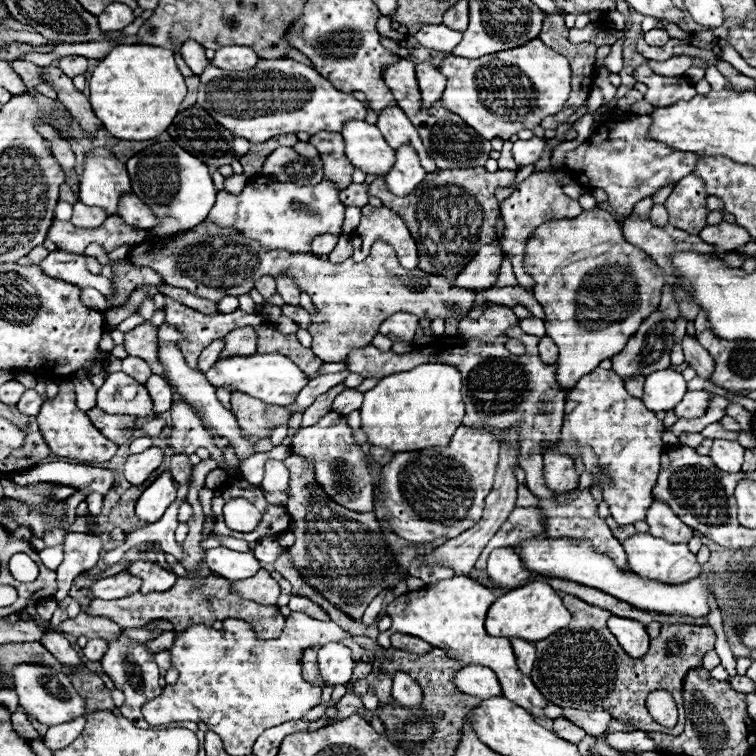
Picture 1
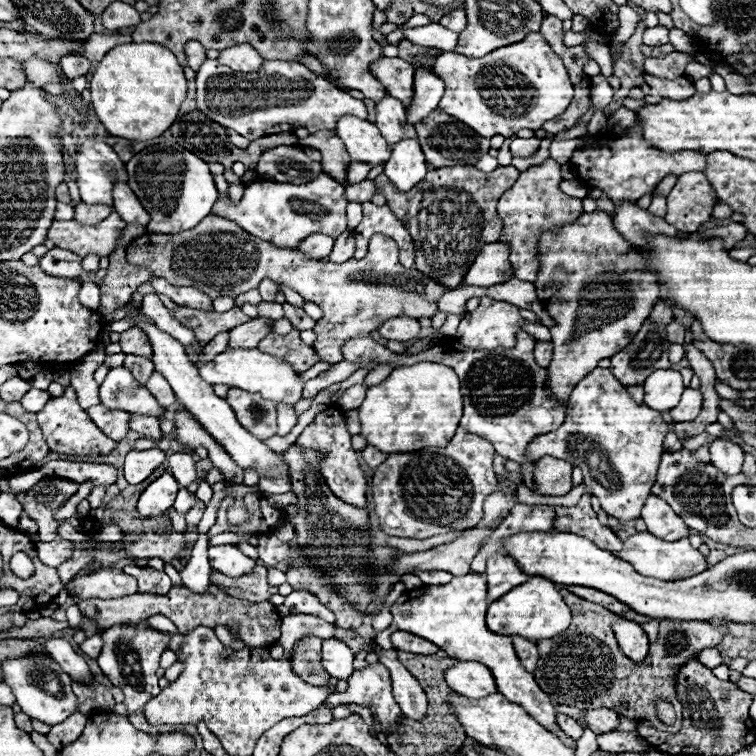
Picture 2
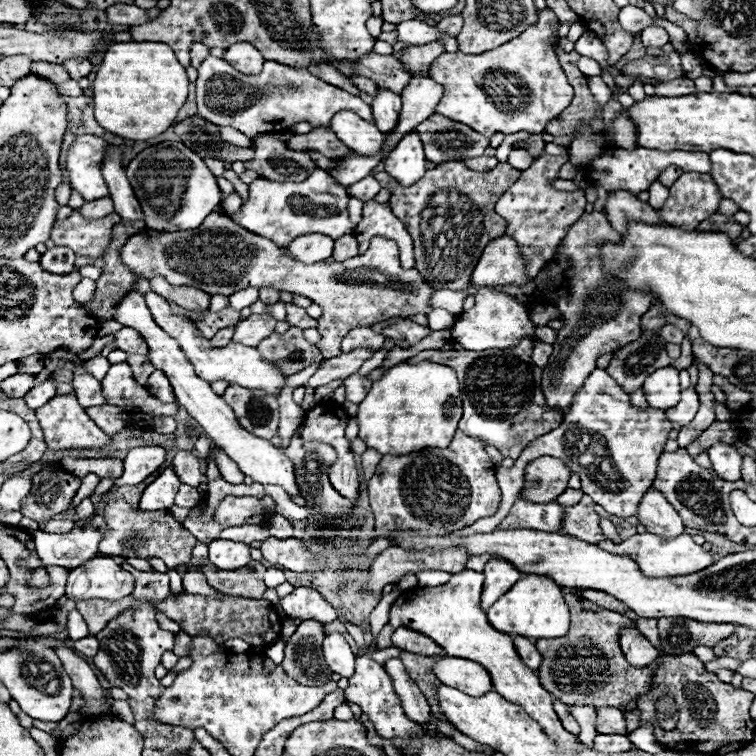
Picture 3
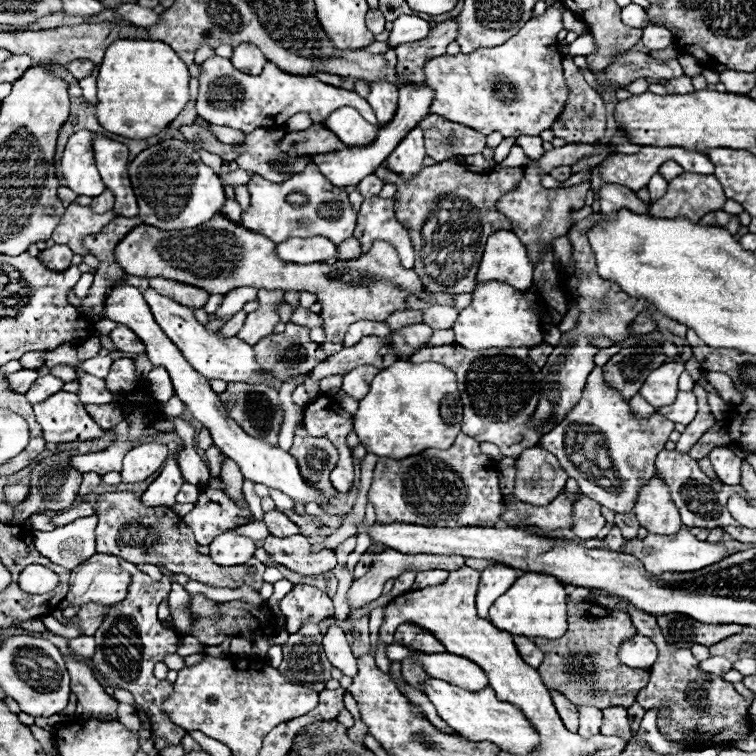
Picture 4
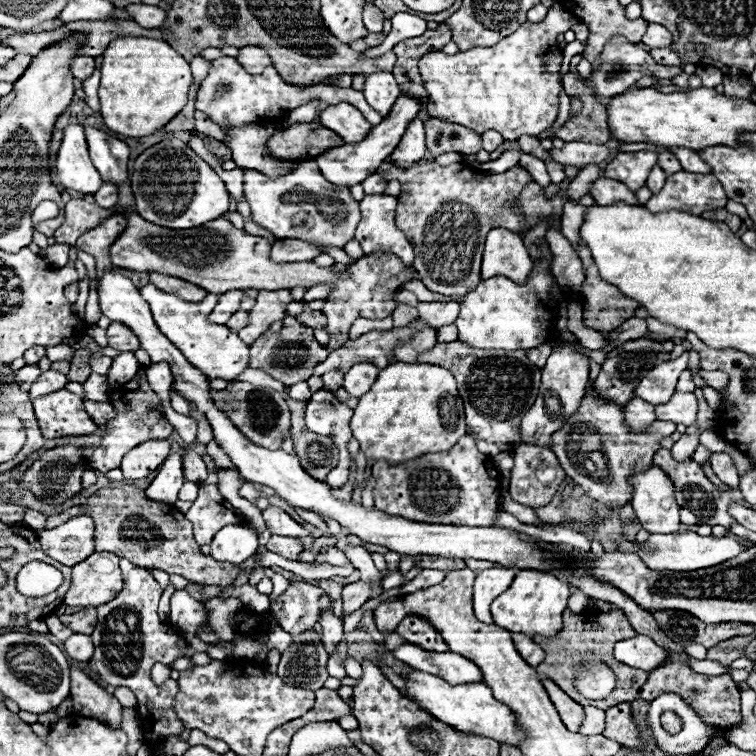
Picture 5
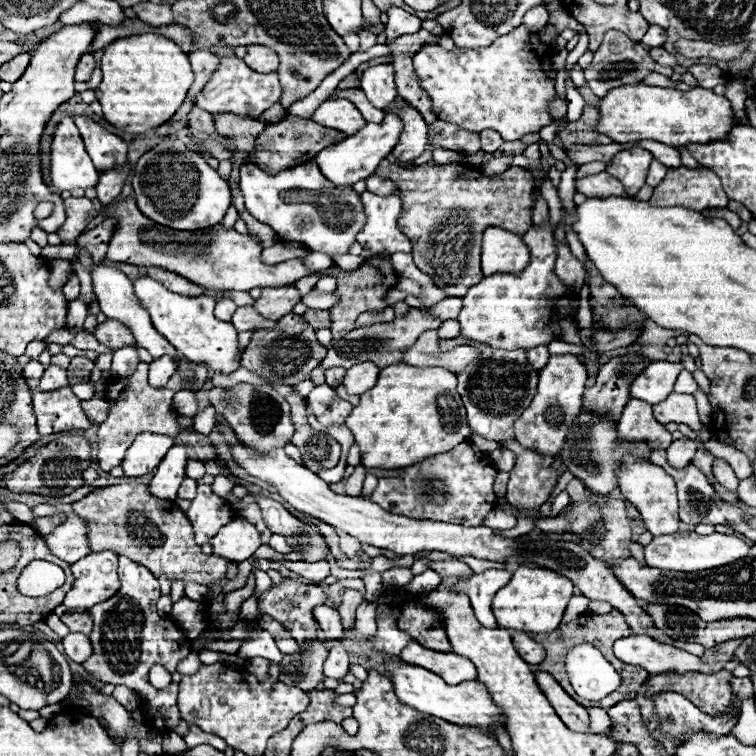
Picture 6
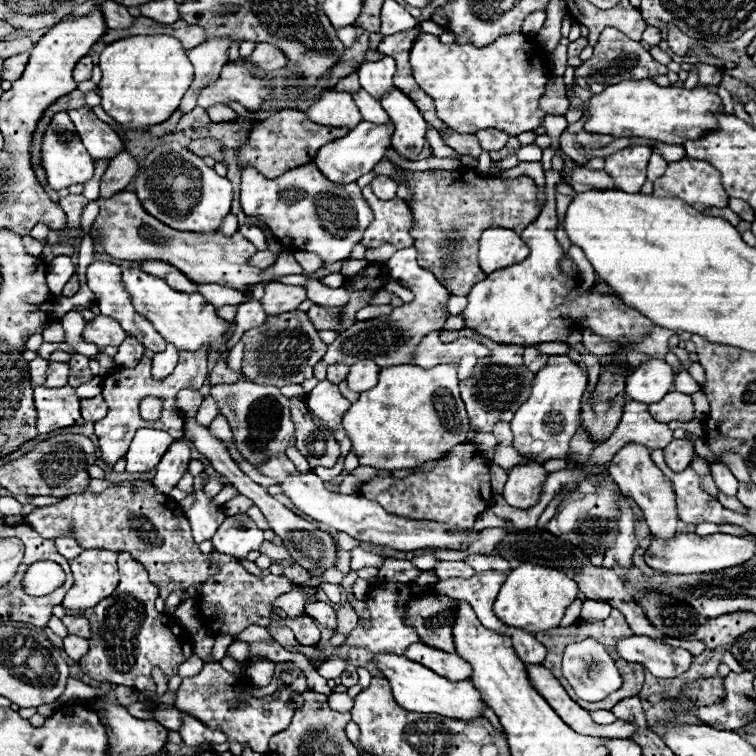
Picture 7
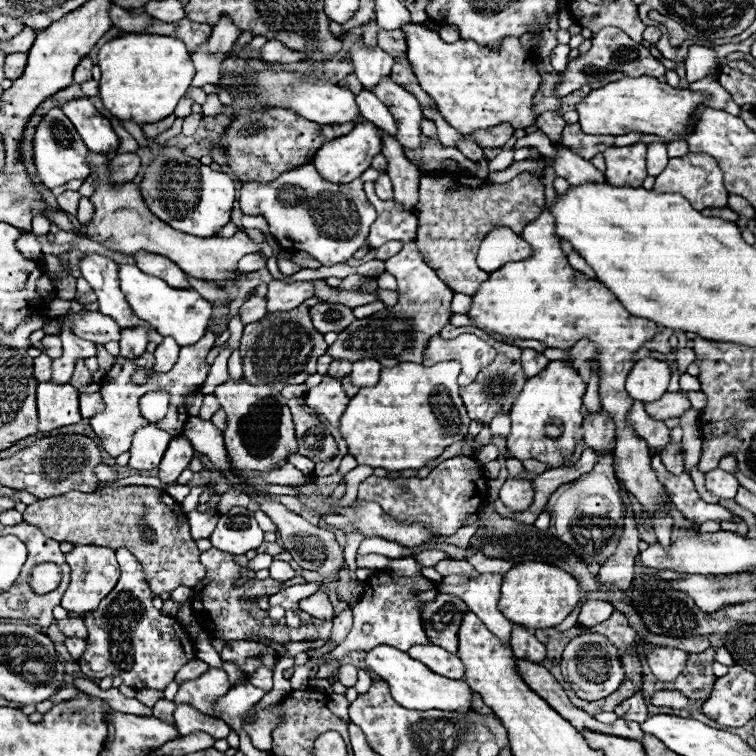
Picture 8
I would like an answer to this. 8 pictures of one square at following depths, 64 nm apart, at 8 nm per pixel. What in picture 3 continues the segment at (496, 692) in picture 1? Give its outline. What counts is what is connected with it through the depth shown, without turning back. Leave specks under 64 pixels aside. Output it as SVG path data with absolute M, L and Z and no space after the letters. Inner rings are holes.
M440 656L434 660L432 672L440 682L462 690L468 696L482 696L484 692L492 690L490 674L480 664L466 658Z

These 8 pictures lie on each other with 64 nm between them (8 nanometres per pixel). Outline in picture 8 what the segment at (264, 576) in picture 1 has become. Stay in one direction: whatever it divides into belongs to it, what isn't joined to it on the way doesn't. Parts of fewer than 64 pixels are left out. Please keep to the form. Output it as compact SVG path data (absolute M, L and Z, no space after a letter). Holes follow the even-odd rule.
M152 486L104 488L104 490L96 490L92 494L72 490L72 492L66 492L60 496L50 496L50 498L38 500L34 504L28 504L24 510L24 520L34 526L40 526L42 532L46 532L46 536L50 536L58 542L70 540L72 544L106 546L112 550L128 548L136 556L136 560L144 566L144 574L150 584L150 590L158 596L164 592L172 592L178 586L194 588L204 578L204 572L206 572L204 566L198 562L200 550L190 536L190 526L188 526L186 514L182 512L180 504L166 492L152 488Z

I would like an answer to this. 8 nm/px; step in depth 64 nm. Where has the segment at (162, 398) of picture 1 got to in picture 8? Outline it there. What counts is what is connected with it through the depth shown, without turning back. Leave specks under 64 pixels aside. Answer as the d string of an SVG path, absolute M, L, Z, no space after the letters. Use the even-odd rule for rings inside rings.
M164 336L162 344L154 350L154 356L156 356L154 372L170 370L174 366L174 360L178 358L178 350L180 350L180 346L176 344L176 340L172 336Z

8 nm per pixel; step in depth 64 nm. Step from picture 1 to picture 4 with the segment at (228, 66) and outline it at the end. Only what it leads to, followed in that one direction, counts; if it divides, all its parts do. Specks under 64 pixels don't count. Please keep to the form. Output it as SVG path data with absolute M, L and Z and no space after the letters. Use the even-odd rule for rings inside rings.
M240 44L234 48L234 54L232 54L232 64L242 70L242 72L250 72L250 74L258 74L262 72L264 64L268 62L264 58L264 54L260 52L260 48L252 46L252 44Z

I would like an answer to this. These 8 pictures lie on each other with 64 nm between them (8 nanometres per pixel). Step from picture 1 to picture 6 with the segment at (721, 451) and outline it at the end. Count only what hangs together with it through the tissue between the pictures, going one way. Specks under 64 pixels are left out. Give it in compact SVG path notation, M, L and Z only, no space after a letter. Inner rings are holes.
M716 458L716 460L714 460L714 466L712 466L712 472L714 472L716 480L718 480L726 490L736 492L736 488L738 488L738 478L734 476L734 470L732 470L724 460Z

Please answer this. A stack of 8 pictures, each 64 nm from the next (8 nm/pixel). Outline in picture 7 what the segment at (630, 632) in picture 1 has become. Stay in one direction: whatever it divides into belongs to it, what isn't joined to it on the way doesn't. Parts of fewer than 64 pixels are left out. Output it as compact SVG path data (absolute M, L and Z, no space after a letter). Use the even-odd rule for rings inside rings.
M630 636L616 644L618 656L622 656L628 662L640 662L646 666L656 678L676 678L686 668L690 668L692 654L674 648L668 644L662 644L660 640L652 640L648 636Z

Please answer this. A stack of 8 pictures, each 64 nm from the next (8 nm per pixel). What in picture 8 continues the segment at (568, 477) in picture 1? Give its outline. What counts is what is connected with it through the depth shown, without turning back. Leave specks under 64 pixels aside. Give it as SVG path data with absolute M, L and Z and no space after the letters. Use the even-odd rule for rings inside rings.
M504 412L496 414L496 416L492 418L492 422L490 422L490 430L492 430L492 434L508 436L508 434L510 434L510 416L504 414ZM526 474L524 478L508 478L504 482L504 486L500 488L500 500L506 508L510 508L512 512L524 512L530 508L532 500L534 500L534 488L532 488L532 478L536 474Z

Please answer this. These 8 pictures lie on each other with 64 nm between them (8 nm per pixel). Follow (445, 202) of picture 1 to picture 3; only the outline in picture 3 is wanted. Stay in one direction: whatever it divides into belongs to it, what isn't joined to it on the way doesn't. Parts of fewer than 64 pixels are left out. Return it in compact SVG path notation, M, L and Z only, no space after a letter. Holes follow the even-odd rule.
M444 162L436 168L426 170L426 174L412 186L398 184L390 174L378 172L374 174L382 188L392 192L390 206L392 212L404 222L410 236L414 238L414 252L416 252L416 270L434 290L466 290L470 288L470 276L482 256L484 246L488 240L494 240L504 234L506 220L494 212L496 200L520 178L520 170L512 168L510 164L498 164L490 172L472 172L462 162ZM434 194L448 194L450 196L450 238L446 232L440 232L434 238L422 238L422 212L430 206L430 198Z

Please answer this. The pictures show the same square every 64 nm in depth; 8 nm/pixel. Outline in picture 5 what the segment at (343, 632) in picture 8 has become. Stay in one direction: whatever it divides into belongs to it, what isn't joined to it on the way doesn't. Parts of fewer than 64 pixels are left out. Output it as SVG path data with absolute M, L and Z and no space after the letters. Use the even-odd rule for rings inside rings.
M354 582L344 586L342 590L342 602L344 602L344 616L358 610L364 602L370 600L370 588L366 582Z

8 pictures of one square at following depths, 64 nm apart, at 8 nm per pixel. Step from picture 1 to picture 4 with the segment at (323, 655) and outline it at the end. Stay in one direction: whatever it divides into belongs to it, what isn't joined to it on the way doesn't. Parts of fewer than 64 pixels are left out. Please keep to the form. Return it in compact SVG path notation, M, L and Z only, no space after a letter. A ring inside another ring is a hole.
M330 626L328 632L324 634L324 652L328 656L328 660L332 662L332 666L340 668L344 672L344 676L356 676L358 672L358 664L356 658L352 656L348 642L346 642L346 634L340 626Z

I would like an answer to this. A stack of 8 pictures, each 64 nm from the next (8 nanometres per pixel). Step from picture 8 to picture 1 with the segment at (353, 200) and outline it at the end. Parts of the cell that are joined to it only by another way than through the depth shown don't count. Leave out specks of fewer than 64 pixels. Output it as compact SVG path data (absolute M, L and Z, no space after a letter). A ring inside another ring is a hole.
M252 180L246 184L246 188L242 190L242 194L234 196L226 190L220 190L216 196L216 204L210 210L208 220L216 222L220 226L232 226L238 232L242 232L244 236L252 238L252 240L260 240L260 244L270 250L270 248L278 248L278 250L288 250L288 252L310 252L310 240L318 234L342 234L342 224L344 224L344 204L338 198L340 190L336 188L334 182L330 180L322 180L314 186L296 186L292 182L260 182L260 180Z

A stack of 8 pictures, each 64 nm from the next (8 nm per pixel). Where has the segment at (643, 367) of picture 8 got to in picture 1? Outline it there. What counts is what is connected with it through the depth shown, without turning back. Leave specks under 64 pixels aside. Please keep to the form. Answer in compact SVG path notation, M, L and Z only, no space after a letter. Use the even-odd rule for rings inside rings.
M658 370L646 376L642 402L652 412L668 412L672 410L684 396L686 382L676 370Z

